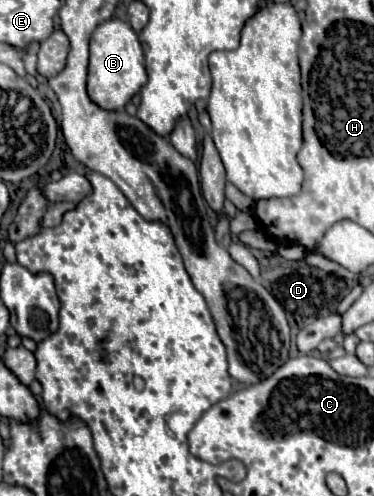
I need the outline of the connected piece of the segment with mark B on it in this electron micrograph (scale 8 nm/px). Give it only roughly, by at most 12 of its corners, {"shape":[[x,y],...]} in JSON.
{"shape":[[120,18],[90,40],[88,96],[122,110],[146,84],[138,34]]}

